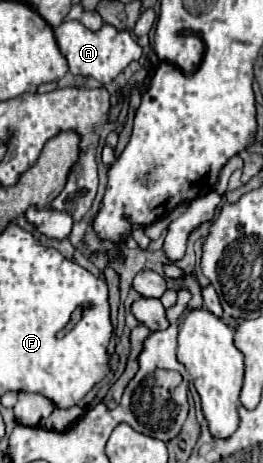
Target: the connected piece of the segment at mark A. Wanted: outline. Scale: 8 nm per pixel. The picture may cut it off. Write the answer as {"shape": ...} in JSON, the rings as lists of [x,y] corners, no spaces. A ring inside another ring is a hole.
{"shape":[[[63,21],[55,29],[55,39],[57,39],[57,45],[59,45],[61,53],[65,55],[69,71],[73,75],[95,77],[103,85],[111,83],[131,61],[137,61],[143,53],[127,29],[117,31],[113,25],[103,25],[99,31],[93,33],[79,21]]]}

